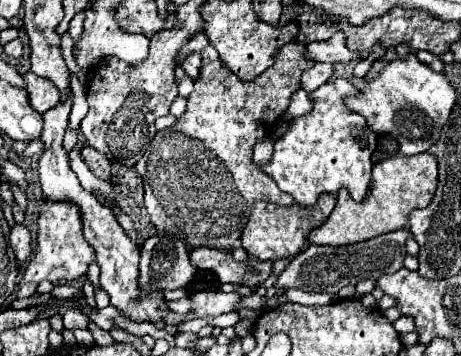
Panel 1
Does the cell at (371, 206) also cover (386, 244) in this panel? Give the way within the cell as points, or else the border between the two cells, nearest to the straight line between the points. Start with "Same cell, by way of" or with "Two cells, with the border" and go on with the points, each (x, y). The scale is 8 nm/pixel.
Two cells, with the border (309, 246), (352, 246), (354, 243), (368, 241), (368, 239), (378, 237), (378, 235), (385, 235), (386, 233), (405, 229), (406, 227)

